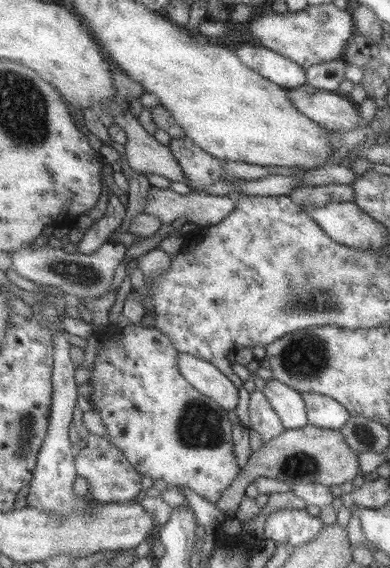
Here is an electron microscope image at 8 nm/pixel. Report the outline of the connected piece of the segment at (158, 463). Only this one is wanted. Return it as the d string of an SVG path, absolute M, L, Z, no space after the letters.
M128 323L106 342L106 348L94 357L92 375L86 383L92 386L89 400L106 428L106 438L124 453L132 466L152 480L164 480L166 485L183 486L209 500L212 504L230 486L238 474L227 411L211 398L200 394L180 376L177 369L177 350L155 326L144 327Z

